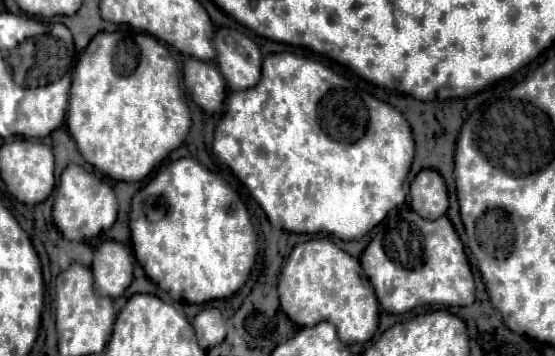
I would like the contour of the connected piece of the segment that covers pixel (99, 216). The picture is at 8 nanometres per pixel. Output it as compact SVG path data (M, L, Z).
M68 164L66 170L60 176L60 186L54 192L54 205L52 209L52 217L55 226L62 232L62 236L66 240L90 240L92 236L98 236L100 232L112 228L112 224L116 222L116 214L118 214L118 202L114 196L112 186L84 170L78 164Z

